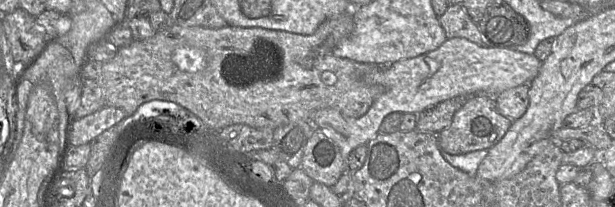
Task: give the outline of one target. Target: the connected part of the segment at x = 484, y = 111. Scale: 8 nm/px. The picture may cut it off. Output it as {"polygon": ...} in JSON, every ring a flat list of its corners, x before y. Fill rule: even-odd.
{"polygon":[[489,95,471,96,456,111,451,124,437,135,439,147,450,155,462,155,479,150,489,150,501,141,512,122,511,119,497,111,494,97]]}

